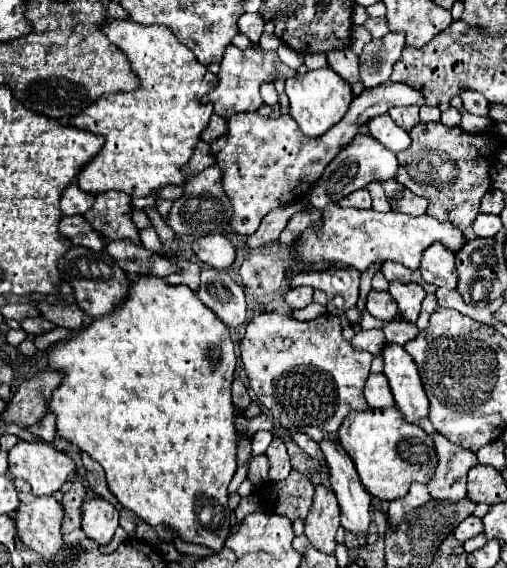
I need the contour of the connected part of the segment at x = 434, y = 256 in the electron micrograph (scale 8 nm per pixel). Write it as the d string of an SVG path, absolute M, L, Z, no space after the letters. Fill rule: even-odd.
M435 243L425 251L419 271L423 279L435 287L445 287L445 289L457 287L455 255L447 251L441 243Z

